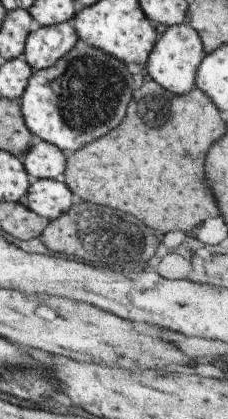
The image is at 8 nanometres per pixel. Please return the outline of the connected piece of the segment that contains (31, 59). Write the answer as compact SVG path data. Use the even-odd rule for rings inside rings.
M71 22L42 26L29 34L23 57L33 72L44 70L55 65L78 41L76 29Z

